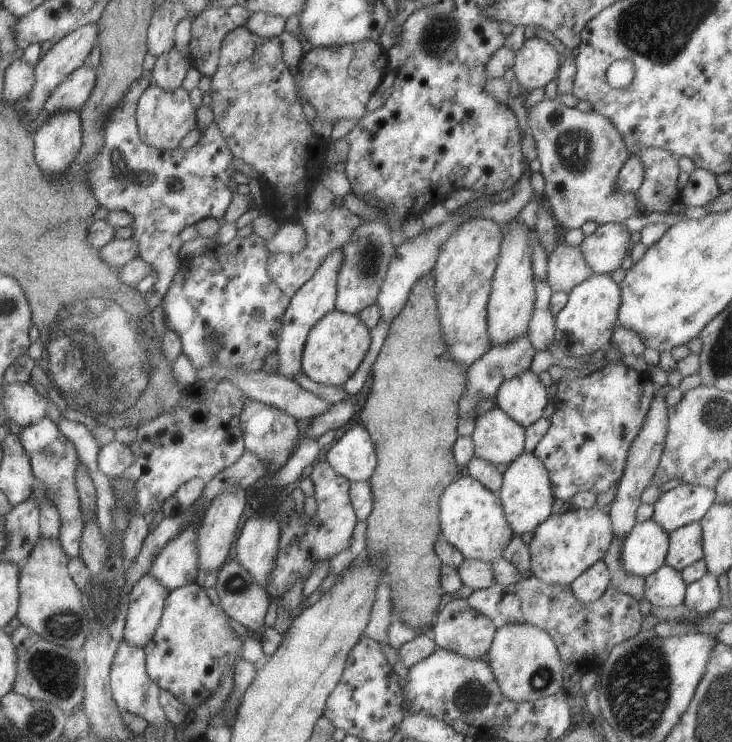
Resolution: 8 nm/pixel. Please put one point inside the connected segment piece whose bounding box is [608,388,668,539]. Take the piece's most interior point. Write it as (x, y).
(644, 452)

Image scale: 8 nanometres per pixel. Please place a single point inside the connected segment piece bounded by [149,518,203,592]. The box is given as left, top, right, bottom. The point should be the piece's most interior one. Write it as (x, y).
(177, 565)

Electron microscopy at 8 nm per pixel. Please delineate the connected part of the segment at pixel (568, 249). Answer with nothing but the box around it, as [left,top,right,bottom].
[546,242,595,293]

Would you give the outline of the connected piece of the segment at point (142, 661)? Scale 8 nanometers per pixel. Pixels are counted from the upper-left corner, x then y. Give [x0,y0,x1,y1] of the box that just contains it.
[112,640,171,726]

